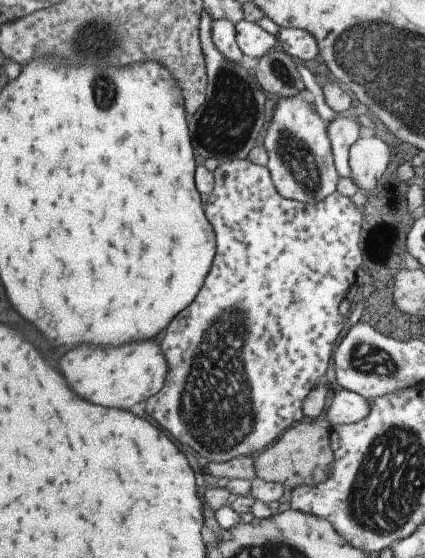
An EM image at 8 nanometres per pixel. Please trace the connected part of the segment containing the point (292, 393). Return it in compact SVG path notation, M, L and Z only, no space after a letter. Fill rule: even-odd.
M227 159L219 162L213 171L213 177L213 191L205 196L205 217L214 232L215 254L195 299L189 303L189 307L185 307L179 315L175 315L161 333L159 343L161 350L164 351L165 361L169 363L170 372L164 387L145 400L144 413L149 415L151 420L157 421L157 425L161 425L161 429L165 429L173 439L177 439L181 445L191 447L197 455L205 457L208 462L226 462L239 456L258 455L303 416L303 400L312 390L312 386L324 378L333 343L339 337L339 333L344 332L342 328L346 327L342 324L342 316L337 309L354 285L357 273L360 272L362 259L359 233L363 219L361 211L351 203L351 197L344 196L338 191L327 195L317 203L300 203L280 197L274 189L266 167L253 165L247 159Z

